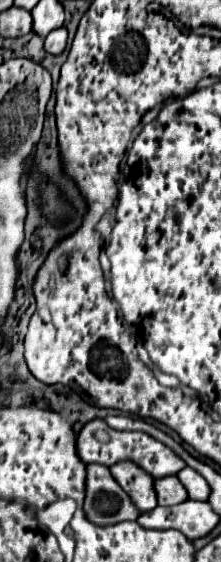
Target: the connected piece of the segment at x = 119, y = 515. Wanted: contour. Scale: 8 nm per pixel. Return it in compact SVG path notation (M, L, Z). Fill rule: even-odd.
M100 464L86 466L86 518L98 526L110 526L124 520L136 520L140 512L132 506L130 496L118 486L110 470Z

